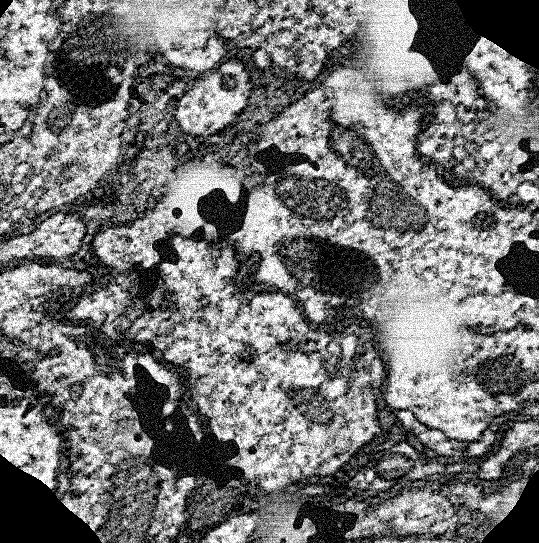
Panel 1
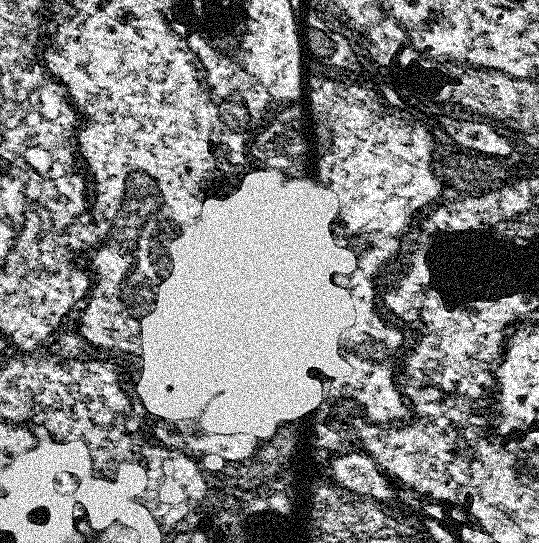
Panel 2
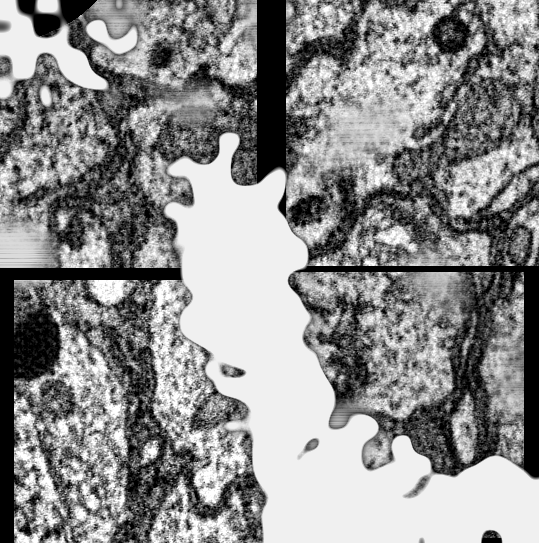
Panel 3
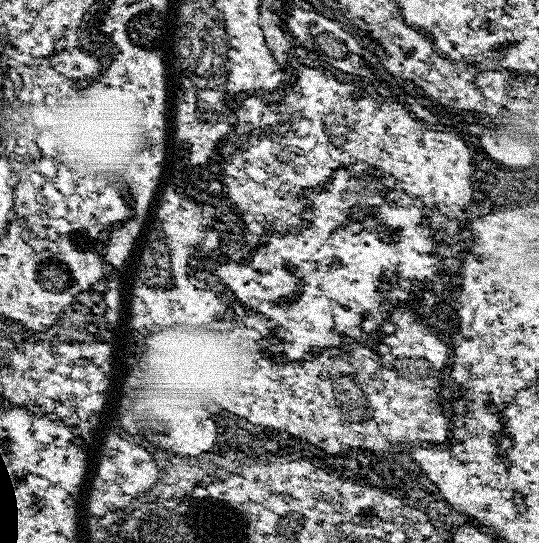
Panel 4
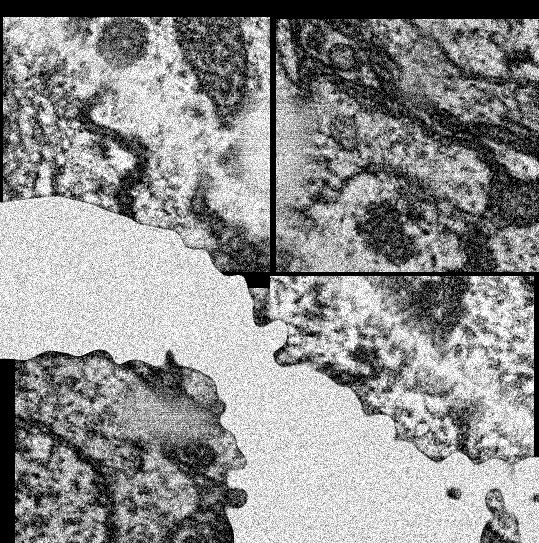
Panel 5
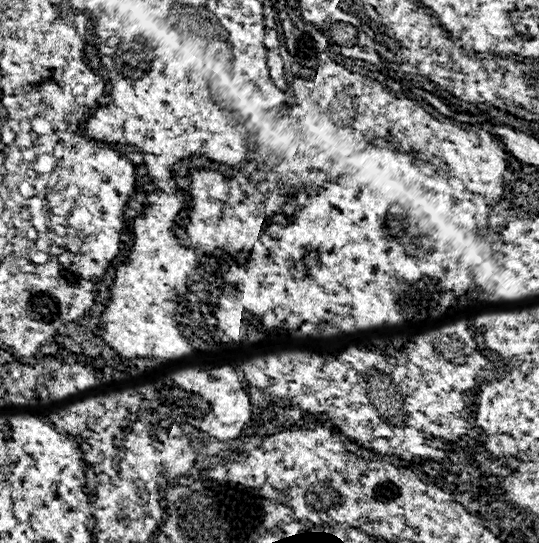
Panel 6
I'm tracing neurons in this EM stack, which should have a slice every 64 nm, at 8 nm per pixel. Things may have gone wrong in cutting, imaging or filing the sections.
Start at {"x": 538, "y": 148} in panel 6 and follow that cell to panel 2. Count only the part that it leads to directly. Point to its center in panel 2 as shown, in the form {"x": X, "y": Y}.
{"x": 481, "y": 137}

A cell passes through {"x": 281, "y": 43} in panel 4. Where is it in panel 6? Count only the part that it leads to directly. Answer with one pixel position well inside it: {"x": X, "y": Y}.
{"x": 277, "y": 67}

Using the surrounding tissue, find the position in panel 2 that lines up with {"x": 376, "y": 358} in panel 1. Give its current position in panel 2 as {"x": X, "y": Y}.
{"x": 281, "y": 124}

